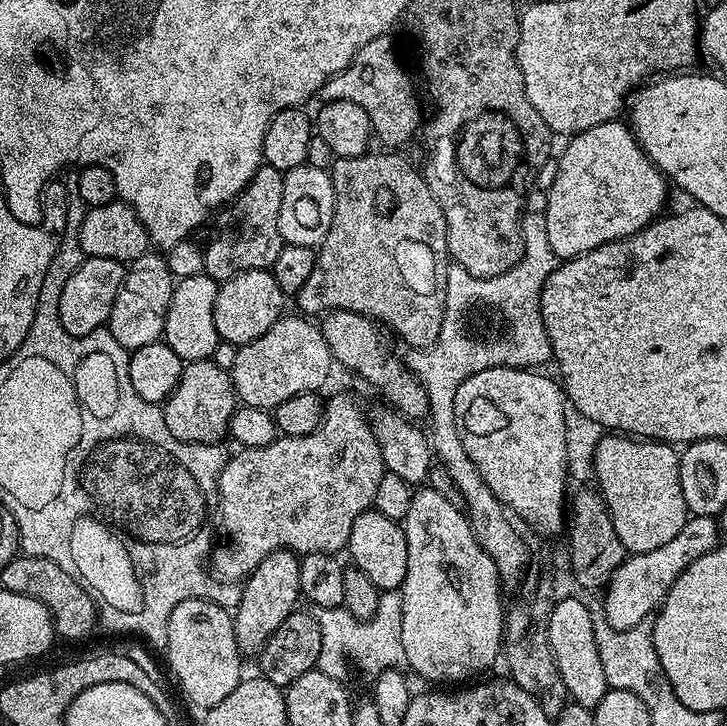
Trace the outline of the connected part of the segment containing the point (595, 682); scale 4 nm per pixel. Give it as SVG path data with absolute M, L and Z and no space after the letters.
M568 596L565 600L557 599L552 606L548 633L554 666L558 666L558 674L562 674L569 701L594 710L607 694L609 686L606 670L602 670L602 658L598 655L598 642L594 638L593 615L593 609L588 609L576 596Z

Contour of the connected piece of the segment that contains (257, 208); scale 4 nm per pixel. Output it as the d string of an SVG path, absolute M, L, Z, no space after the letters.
M262 166L235 200L215 217L220 229L217 230L216 237L204 248L203 275L223 282L250 270L271 269L274 258L278 258L285 246L278 230L283 185L284 173L276 168Z

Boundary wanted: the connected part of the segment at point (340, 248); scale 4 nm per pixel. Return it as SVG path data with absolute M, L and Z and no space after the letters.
M369 150L362 156L341 156L333 159L330 175L332 177L332 185L336 191L334 218L330 218L330 230L326 230L326 238L316 248L314 270L310 270L310 278L306 278L302 290L296 293L294 300L295 303L300 303L301 309L299 308L299 311L309 317L316 318L323 313L333 312L334 310L346 310L354 314L362 314L370 317L375 322L379 322L389 333L392 331L394 335L401 336L408 348L425 348L433 344L438 338L438 334L442 330L442 318L444 317L444 307L446 306L446 290L448 289L446 278L450 267L448 243L446 242L446 218L442 214L442 206L438 206L434 194L430 194L430 186L417 169L416 172L412 169L411 162L403 160L400 156L395 156L392 153L395 151L380 151L384 152Z

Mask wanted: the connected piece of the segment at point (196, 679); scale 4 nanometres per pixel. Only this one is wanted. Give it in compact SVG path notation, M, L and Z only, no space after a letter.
M204 599L178 602L174 614L170 614L166 630L168 668L177 686L184 691L185 698L199 710L218 706L218 702L222 702L222 698L226 698L226 694L230 694L242 679L242 653L234 630L233 613L212 600Z

